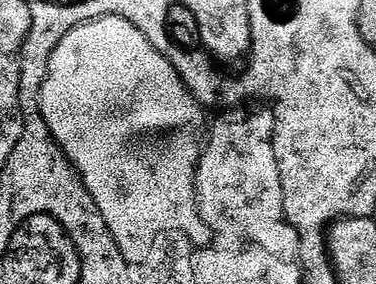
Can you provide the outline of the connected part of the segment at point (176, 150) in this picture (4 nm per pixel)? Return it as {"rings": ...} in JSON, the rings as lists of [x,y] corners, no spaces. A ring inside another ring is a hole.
{"rings":[[[104,17],[83,22],[80,26],[73,28],[64,39],[56,44],[50,57],[46,59],[46,64],[47,75],[44,76],[43,87],[39,90],[39,110],[43,113],[42,125],[55,138],[55,142],[75,169],[87,174],[87,186],[91,186],[91,190],[95,190],[93,198],[99,198],[99,202],[103,205],[101,213],[116,244],[127,250],[142,248],[145,244],[149,244],[149,239],[154,234],[159,234],[159,230],[187,230],[187,234],[191,234],[191,238],[199,238],[199,242],[204,242],[203,238],[207,238],[207,230],[196,221],[192,206],[200,115],[195,114],[195,106],[191,106],[191,94],[187,91],[186,85],[181,78],[175,78],[174,66],[170,60],[162,55],[135,26],[125,24],[120,18]]]}

